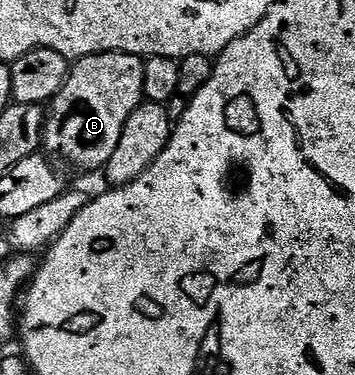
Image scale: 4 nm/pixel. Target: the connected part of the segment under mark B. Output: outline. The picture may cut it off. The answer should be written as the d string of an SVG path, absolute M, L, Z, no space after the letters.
M107 51L101 55L87 55L85 59L75 60L69 70L66 85L54 96L46 115L46 130L43 142L49 156L61 155L72 167L80 171L96 171L107 168L114 149L118 149L118 137L134 109L144 99L145 60L139 55L128 55L124 51Z

